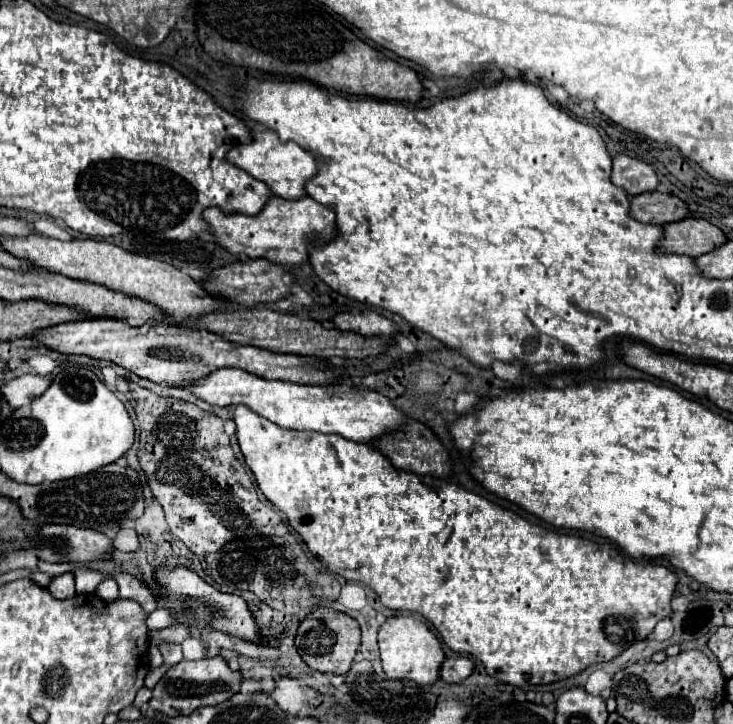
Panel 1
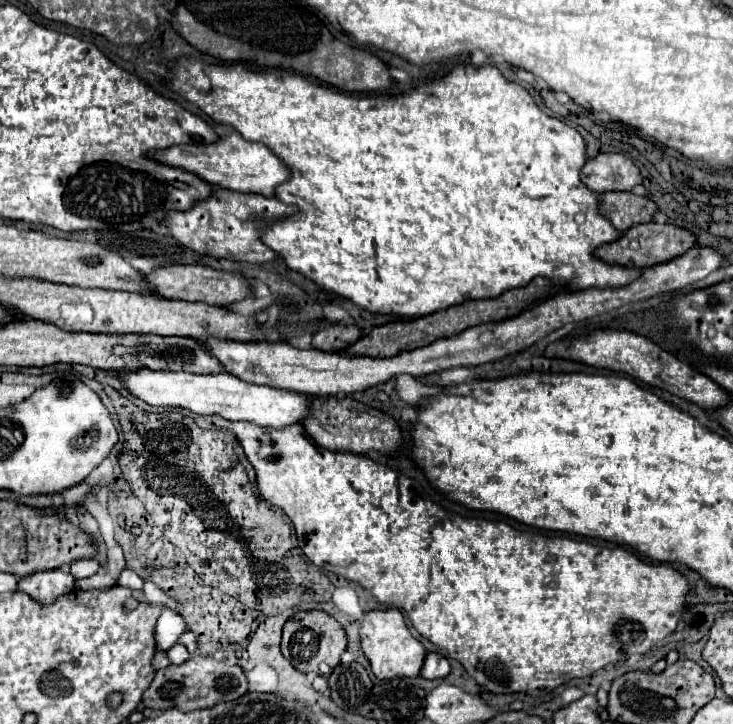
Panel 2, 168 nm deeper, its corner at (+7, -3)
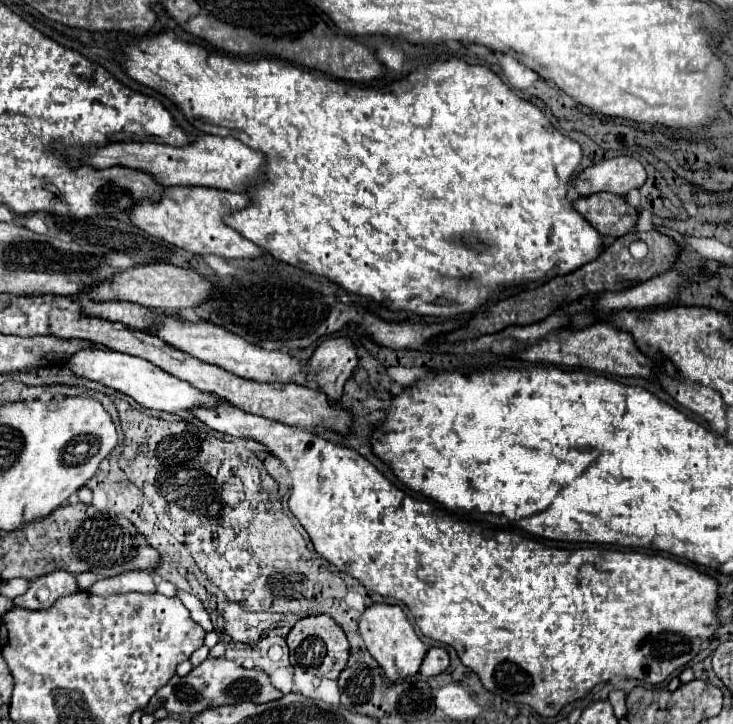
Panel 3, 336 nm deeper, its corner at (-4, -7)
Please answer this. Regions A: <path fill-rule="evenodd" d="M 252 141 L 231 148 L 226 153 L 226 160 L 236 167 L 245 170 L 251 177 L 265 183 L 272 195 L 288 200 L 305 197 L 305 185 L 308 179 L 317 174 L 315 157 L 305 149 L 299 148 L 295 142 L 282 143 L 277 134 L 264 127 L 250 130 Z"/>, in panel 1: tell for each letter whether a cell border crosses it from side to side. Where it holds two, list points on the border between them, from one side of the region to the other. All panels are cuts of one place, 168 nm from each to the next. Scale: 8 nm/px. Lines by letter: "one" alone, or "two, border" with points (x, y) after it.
A: one

